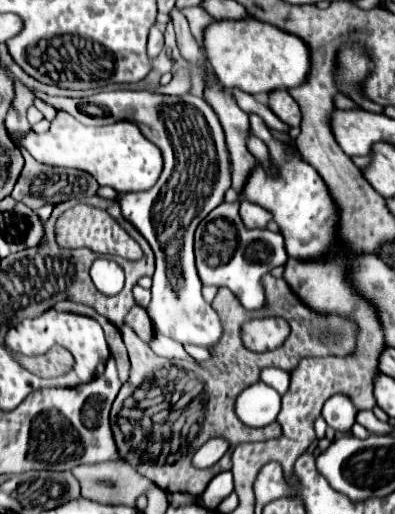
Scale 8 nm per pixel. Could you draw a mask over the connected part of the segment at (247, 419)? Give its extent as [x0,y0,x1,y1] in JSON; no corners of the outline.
[234,381,280,427]

